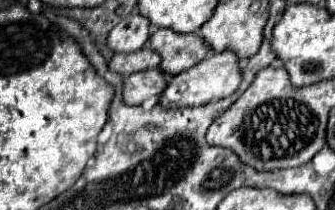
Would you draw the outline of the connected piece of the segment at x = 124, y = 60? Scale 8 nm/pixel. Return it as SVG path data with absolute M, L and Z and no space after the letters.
M144 46L142 50L130 52L130 54L114 54L110 60L110 70L120 72L120 74L134 74L140 70L150 70L160 66L160 54L154 52L150 46Z

